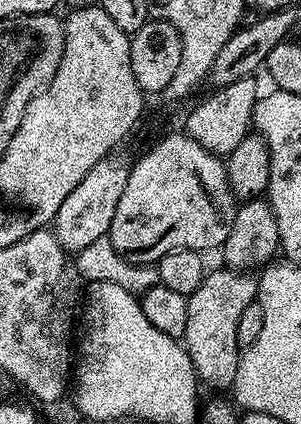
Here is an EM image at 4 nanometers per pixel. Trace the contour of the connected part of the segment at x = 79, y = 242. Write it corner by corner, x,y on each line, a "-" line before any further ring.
112,153
101,157
85,177
61,201
61,209
57,209
53,220
53,230
57,241
68,253
77,253
85,249
85,245
93,245
93,241
104,238
111,227
113,213
117,213
117,201
121,201
121,193
125,193
125,181
129,181
129,173
133,166
132,156

